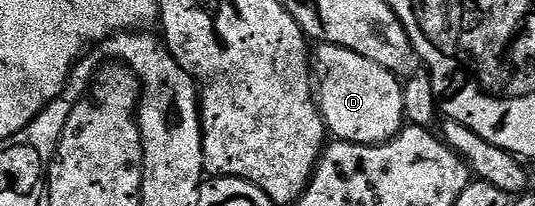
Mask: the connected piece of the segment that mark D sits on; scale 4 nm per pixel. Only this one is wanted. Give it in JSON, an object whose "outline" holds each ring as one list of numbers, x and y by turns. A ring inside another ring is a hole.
{"outline":[[322,43,319,44,317,48,318,49,316,49,316,52,313,54,312,61,316,66,317,72,318,69,322,72,322,85,320,81,320,88,316,93,316,100,322,110,322,120,326,122,326,128,329,136,339,141,351,141,357,145,382,145,385,141,390,141,393,137,395,137,395,135,404,128,404,122,407,120,404,107,404,85,401,80,398,82,399,74,388,67,380,67,380,63,372,63,372,59,364,59,364,55,356,55,356,51,348,51,344,47,336,47,335,45]]}

